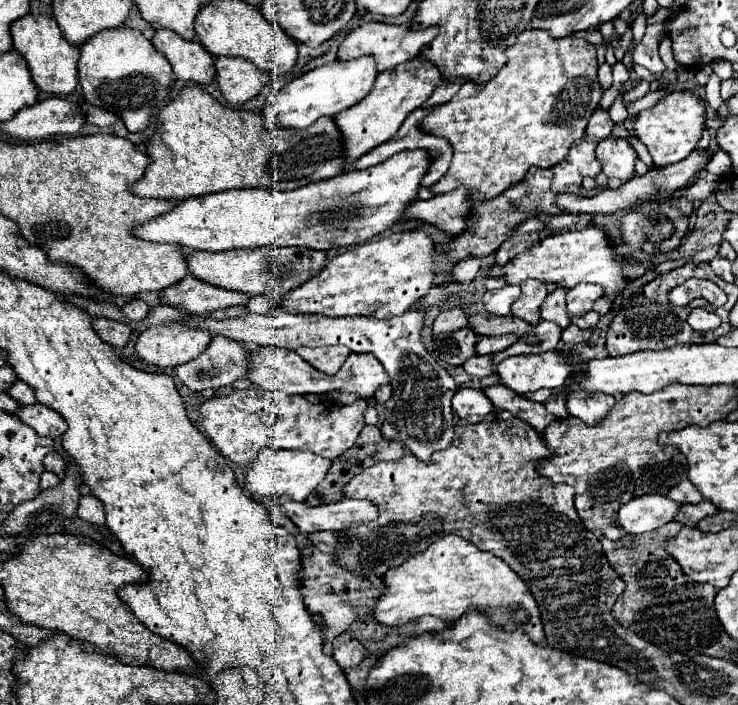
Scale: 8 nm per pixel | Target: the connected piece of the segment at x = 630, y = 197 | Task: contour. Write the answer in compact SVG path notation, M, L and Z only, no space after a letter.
M691 152L685 160L673 164L673 166L665 166L665 168L655 168L655 170L649 170L645 176L639 176L639 178L633 178L629 182L625 182L621 188L617 190L601 190L597 196L593 198L579 198L579 196L559 196L557 204L559 208L571 212L571 214L597 214L597 212L605 212L605 214L613 214L617 210L623 210L623 208L633 208L633 206L639 206L643 202L649 202L649 200L661 200L661 198L667 198L671 196L677 188L683 188L687 186L687 182L697 176L705 164L707 164L707 152Z

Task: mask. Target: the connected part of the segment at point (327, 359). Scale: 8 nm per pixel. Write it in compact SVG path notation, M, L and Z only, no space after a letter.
M323 346L323 348L297 348L297 354L307 360L313 368L323 374L335 374L349 356L345 346Z

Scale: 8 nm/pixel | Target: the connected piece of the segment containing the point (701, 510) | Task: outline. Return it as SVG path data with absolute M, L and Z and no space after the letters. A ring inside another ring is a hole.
M703 500L701 504L683 504L677 514L677 522L685 524L685 526L695 526L699 520L717 514L717 510L719 508L707 500Z

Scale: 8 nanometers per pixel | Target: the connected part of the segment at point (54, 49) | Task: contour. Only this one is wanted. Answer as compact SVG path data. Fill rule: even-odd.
M25 14L23 18L15 20L11 24L11 36L15 50L25 58L27 68L31 72L31 78L35 86L49 94L71 94L77 86L77 60L79 60L79 48L69 44L57 22L49 16L41 14Z

